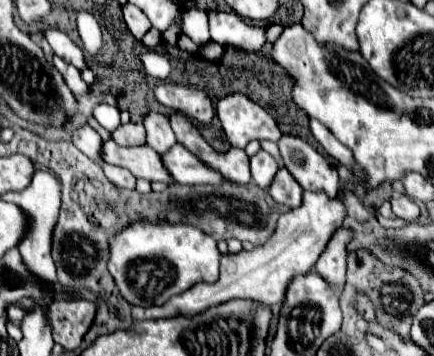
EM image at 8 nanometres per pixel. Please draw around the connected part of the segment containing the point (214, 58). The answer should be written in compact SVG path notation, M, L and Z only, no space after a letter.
M210 43L204 46L203 50L200 52L200 55L210 62L218 62L221 60L224 49L218 43Z

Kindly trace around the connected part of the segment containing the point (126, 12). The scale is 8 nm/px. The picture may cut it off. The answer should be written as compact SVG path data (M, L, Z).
M127 3L127 6L123 6L123 18L128 30L137 41L141 41L145 33L151 29L151 23L146 15L130 3Z

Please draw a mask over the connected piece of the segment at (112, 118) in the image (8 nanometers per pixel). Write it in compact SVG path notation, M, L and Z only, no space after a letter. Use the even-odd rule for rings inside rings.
M99 103L93 109L93 117L97 119L97 123L101 123L101 127L113 131L113 127L119 125L119 109L117 105L109 105L109 103Z

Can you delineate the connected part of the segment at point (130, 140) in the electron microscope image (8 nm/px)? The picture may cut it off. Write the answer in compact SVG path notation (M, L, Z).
M127 123L127 125L119 125L113 133L111 139L119 145L143 145L145 143L145 127L141 127L141 123Z

